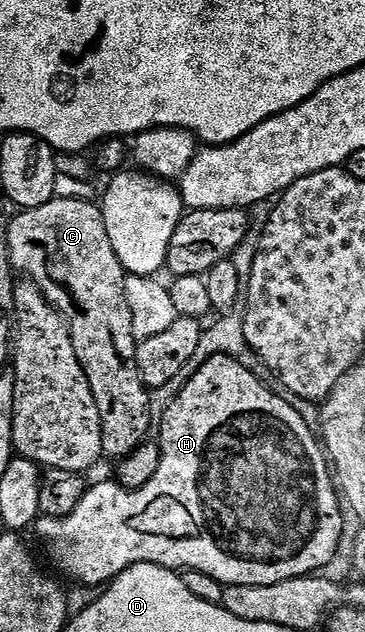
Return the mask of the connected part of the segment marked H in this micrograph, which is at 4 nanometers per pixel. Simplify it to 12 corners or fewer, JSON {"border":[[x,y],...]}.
{"border":[[213,356],[155,478],[35,533],[78,585],[133,564],[320,573],[343,500],[309,424]]}

